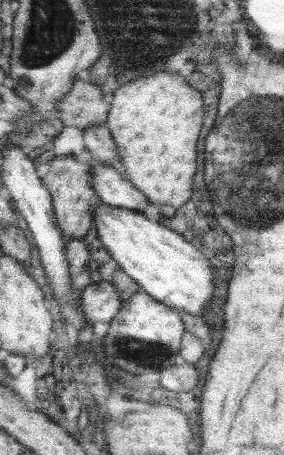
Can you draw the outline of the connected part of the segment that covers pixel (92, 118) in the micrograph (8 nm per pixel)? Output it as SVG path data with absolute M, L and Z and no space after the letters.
M76 77L54 105L63 126L76 127L81 131L95 124L104 124L108 108L98 87Z

